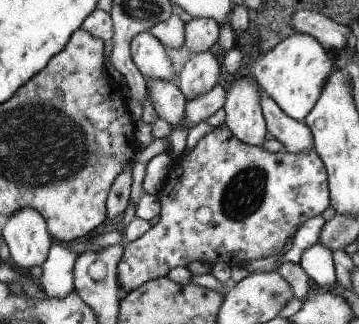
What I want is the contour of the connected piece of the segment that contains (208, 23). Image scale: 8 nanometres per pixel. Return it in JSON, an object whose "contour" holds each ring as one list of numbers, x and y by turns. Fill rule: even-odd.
{"contour":[[197,17,186,24,184,28,187,48,193,52,202,53,209,51,219,38,220,26,211,17]]}

